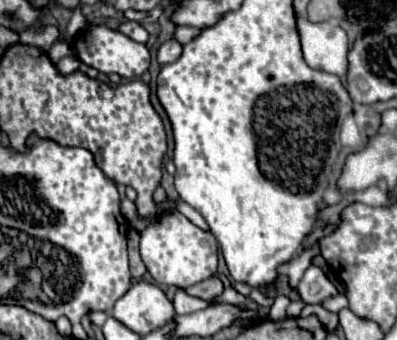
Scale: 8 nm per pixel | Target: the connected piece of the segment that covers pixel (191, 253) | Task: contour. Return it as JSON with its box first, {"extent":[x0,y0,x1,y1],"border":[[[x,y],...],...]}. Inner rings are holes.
{"extent":[140,210,218,288],"border":[[[178,210],[158,216],[156,222],[140,232],[140,254],[152,278],[166,286],[186,288],[198,284],[216,274],[218,264],[218,242],[210,232],[200,230],[196,224],[180,214]]]}

